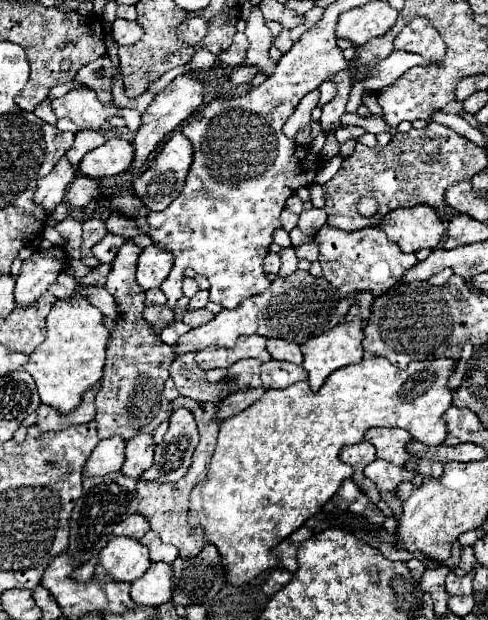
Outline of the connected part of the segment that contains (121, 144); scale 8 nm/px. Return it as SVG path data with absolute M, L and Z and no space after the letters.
M109 139L97 149L89 151L77 171L93 177L111 177L123 173L133 161L133 145L125 139Z

